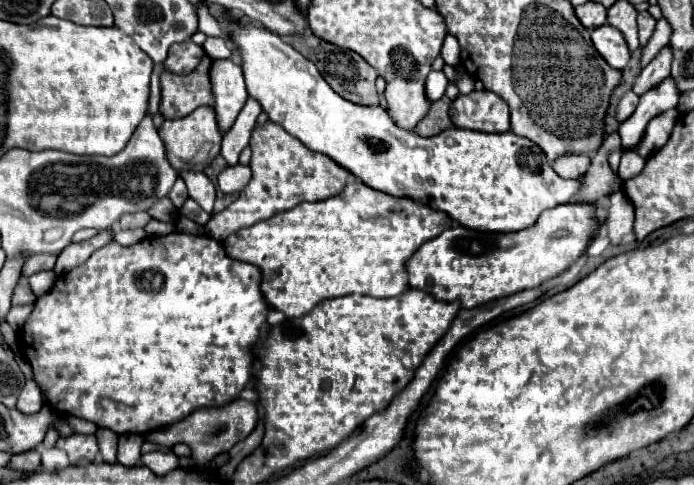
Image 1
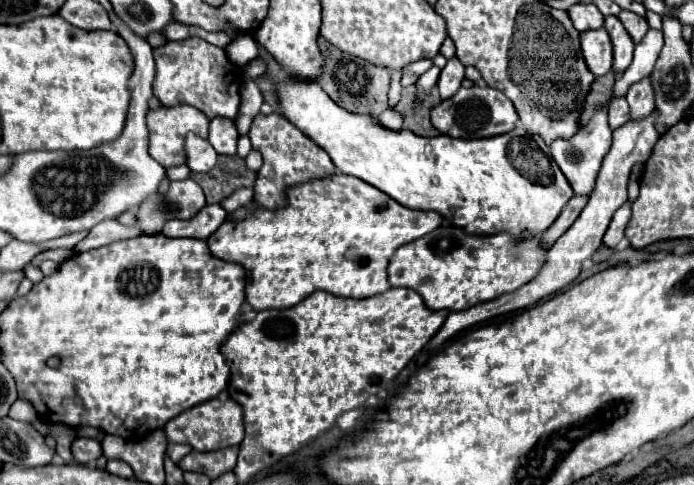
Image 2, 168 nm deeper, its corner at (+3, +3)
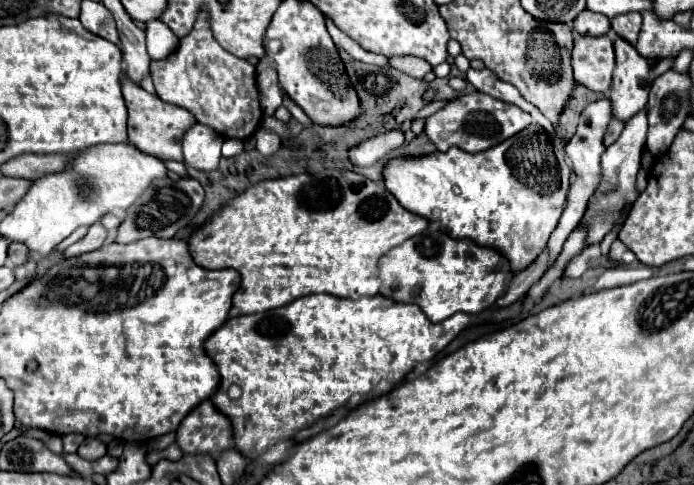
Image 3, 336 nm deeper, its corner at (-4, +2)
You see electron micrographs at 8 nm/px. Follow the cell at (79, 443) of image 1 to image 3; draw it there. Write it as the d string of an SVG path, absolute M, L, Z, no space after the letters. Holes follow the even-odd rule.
M84 438L84 442L78 446L78 456L84 460L98 460L106 454L106 444L100 442L98 438Z

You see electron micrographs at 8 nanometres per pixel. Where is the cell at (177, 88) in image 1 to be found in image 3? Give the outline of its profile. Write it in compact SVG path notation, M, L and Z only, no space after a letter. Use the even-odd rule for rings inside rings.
M206 6L200 8L192 32L180 40L178 48L168 58L152 62L150 74L156 94L164 102L188 110L196 122L214 128L224 138L236 138L244 142L260 128L262 108L258 104L256 68L248 60L232 56L216 42L208 26Z

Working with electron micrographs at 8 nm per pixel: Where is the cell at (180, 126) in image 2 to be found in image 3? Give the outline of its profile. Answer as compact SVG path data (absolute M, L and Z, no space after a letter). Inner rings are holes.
M122 74L122 94L126 100L126 108L128 108L128 138L130 142L140 148L142 152L166 158L166 160L176 160L182 162L182 134L188 126L194 124L194 116L174 104L168 104L164 100L160 100L154 94L148 94L142 86L136 86L136 82L128 82L128 76Z

